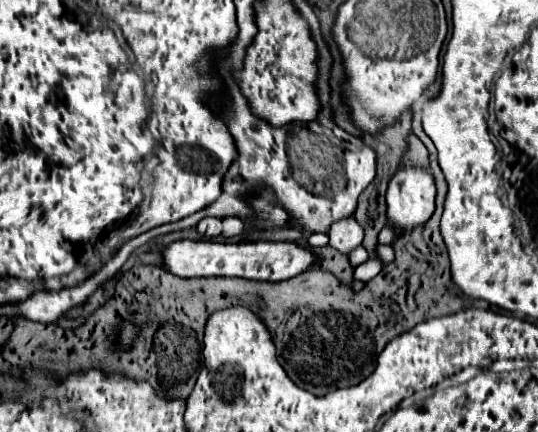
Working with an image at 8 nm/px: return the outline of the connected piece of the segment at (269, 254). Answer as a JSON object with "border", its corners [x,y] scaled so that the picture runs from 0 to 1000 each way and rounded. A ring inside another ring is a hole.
{"border":[[[323,558],[305,581],[305,618],[331,641],[454,641],[528,650],[561,627],[572,627],[584,609],[580,586],[550,563],[394,563],[394,558]]]}

